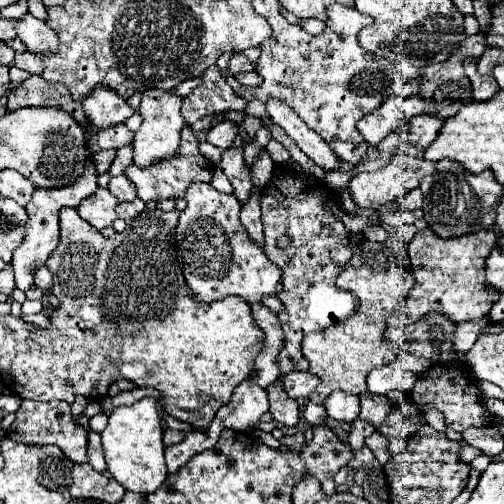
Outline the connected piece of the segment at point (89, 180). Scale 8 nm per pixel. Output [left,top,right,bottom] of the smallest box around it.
[11,151,97,291]

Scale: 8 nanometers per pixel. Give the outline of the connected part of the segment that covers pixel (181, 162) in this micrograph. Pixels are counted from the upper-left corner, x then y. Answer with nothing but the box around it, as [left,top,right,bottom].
[125,125,215,203]

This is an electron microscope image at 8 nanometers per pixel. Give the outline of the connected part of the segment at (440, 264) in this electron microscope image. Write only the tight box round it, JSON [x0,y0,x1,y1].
[387,227,499,327]

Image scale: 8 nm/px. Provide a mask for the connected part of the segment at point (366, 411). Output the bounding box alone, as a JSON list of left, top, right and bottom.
[359,393,391,427]

